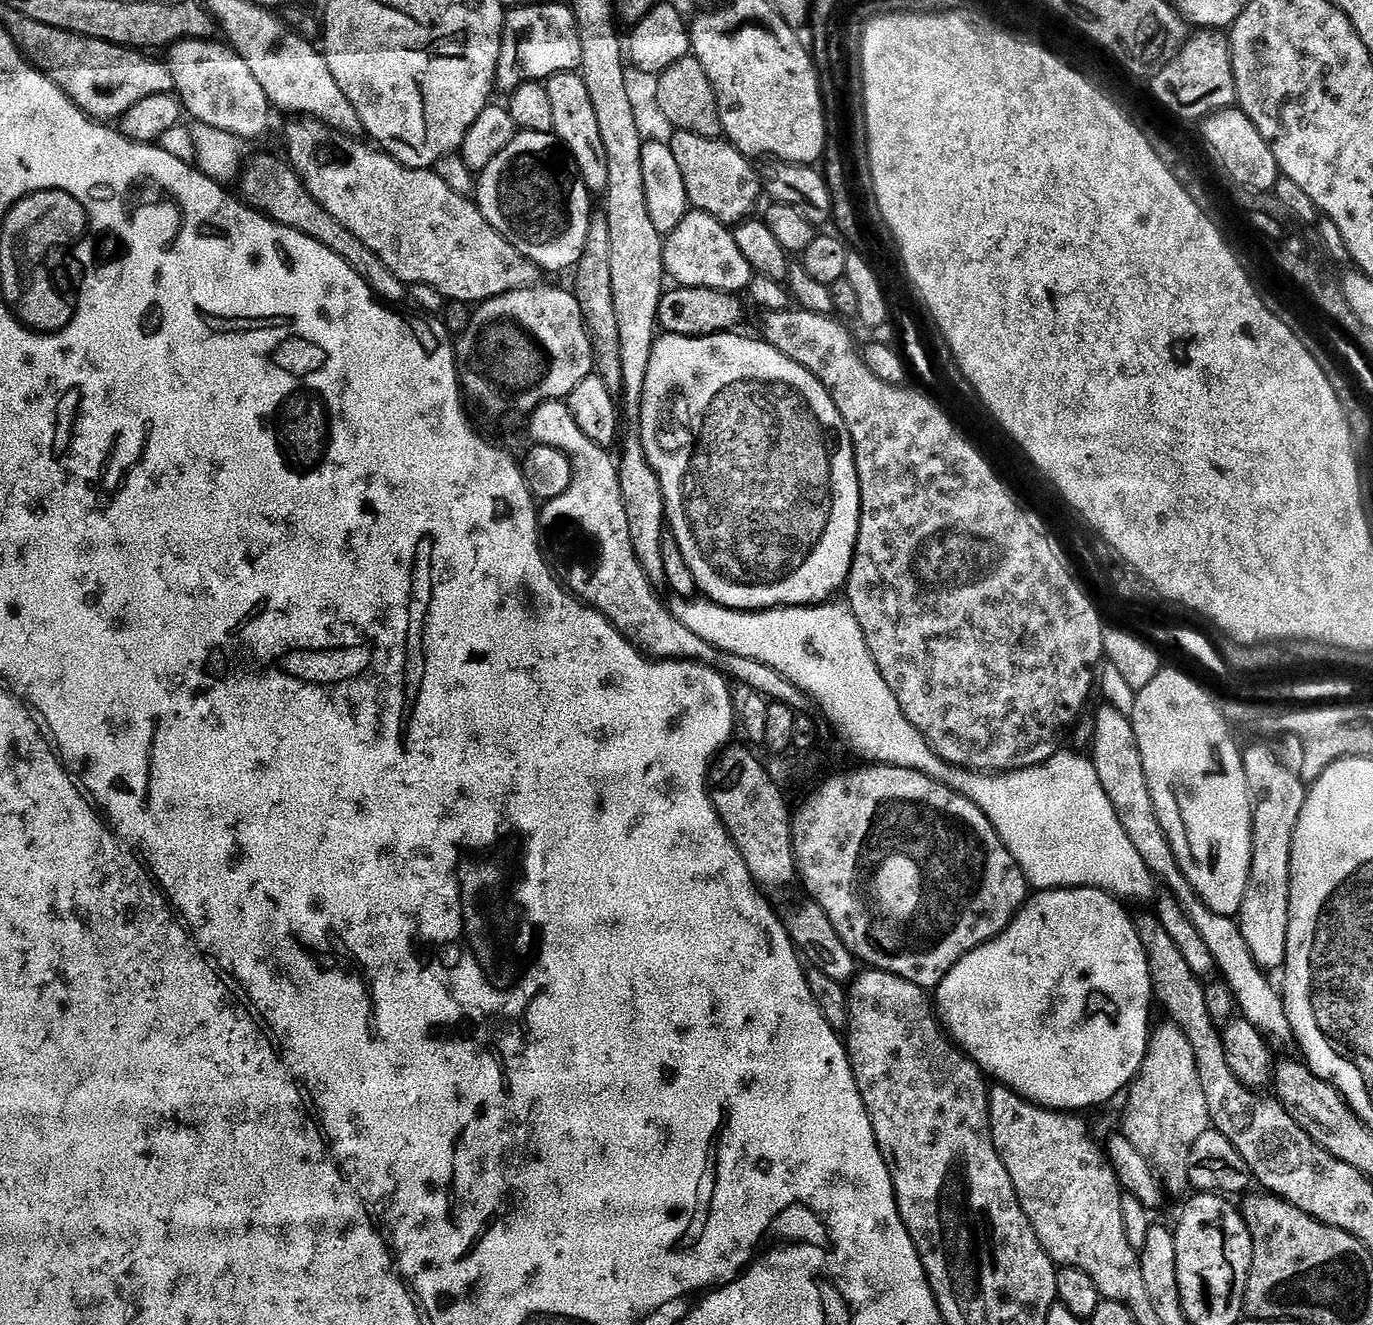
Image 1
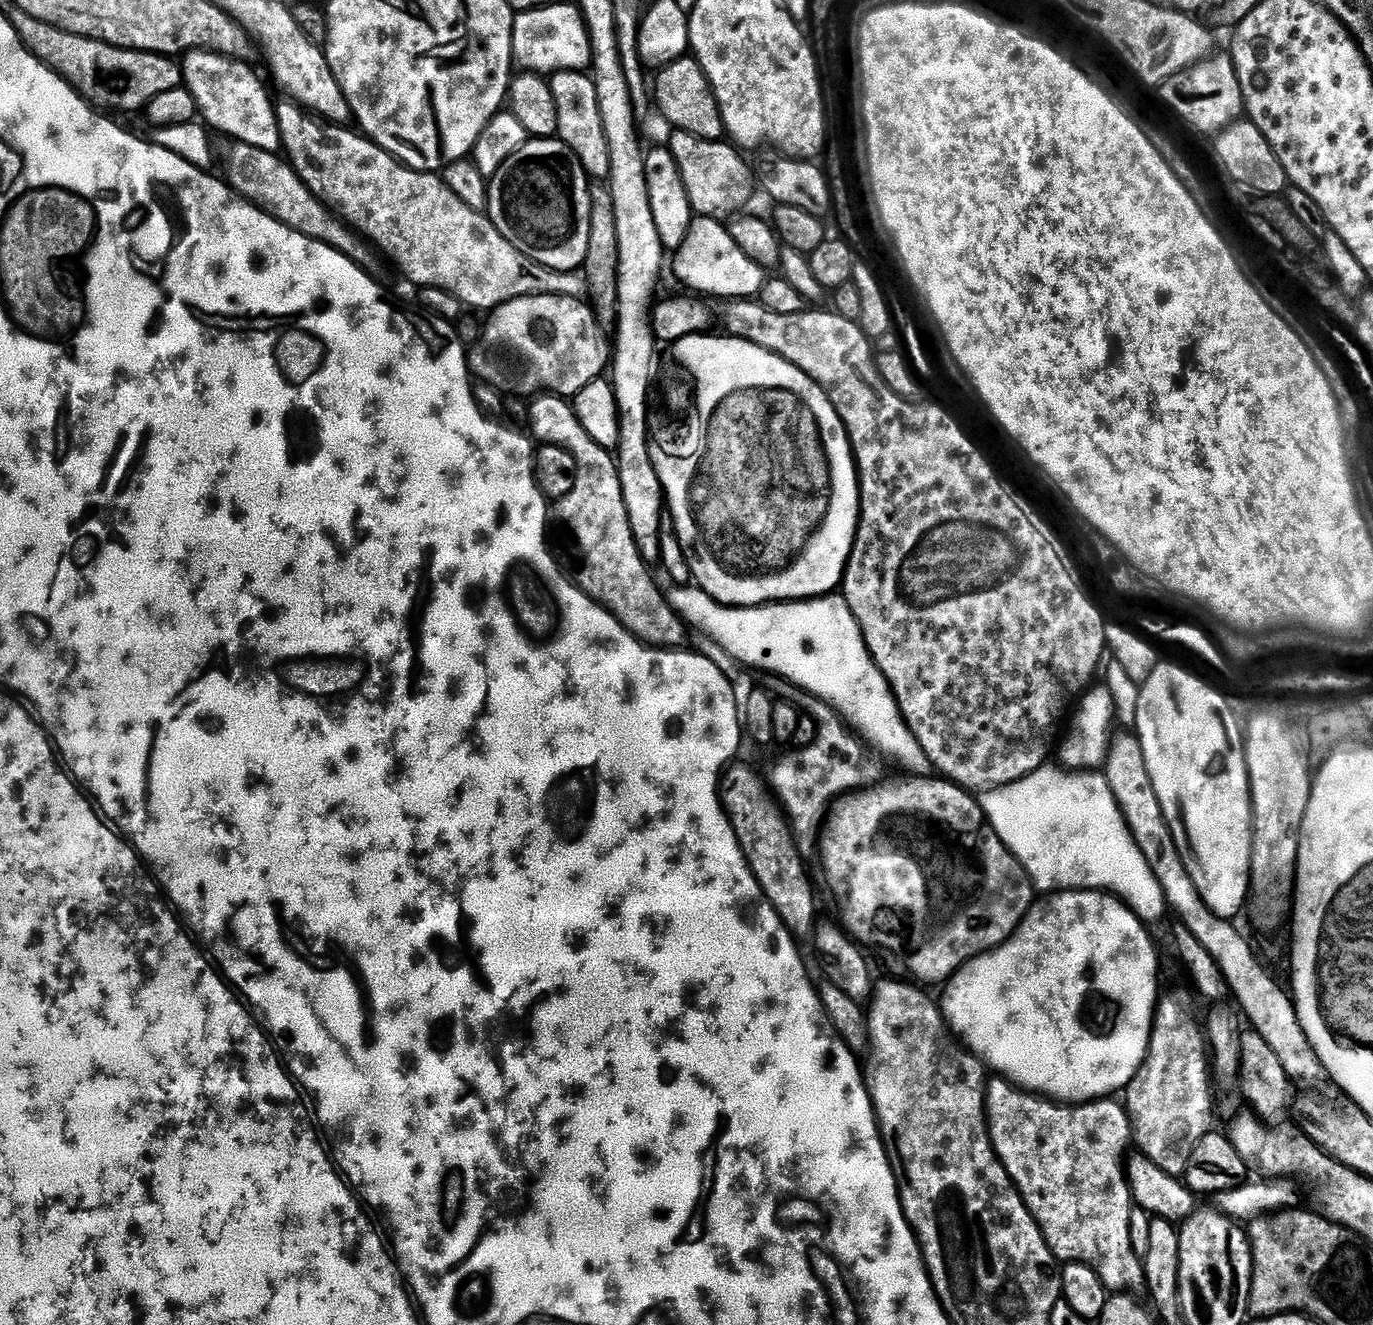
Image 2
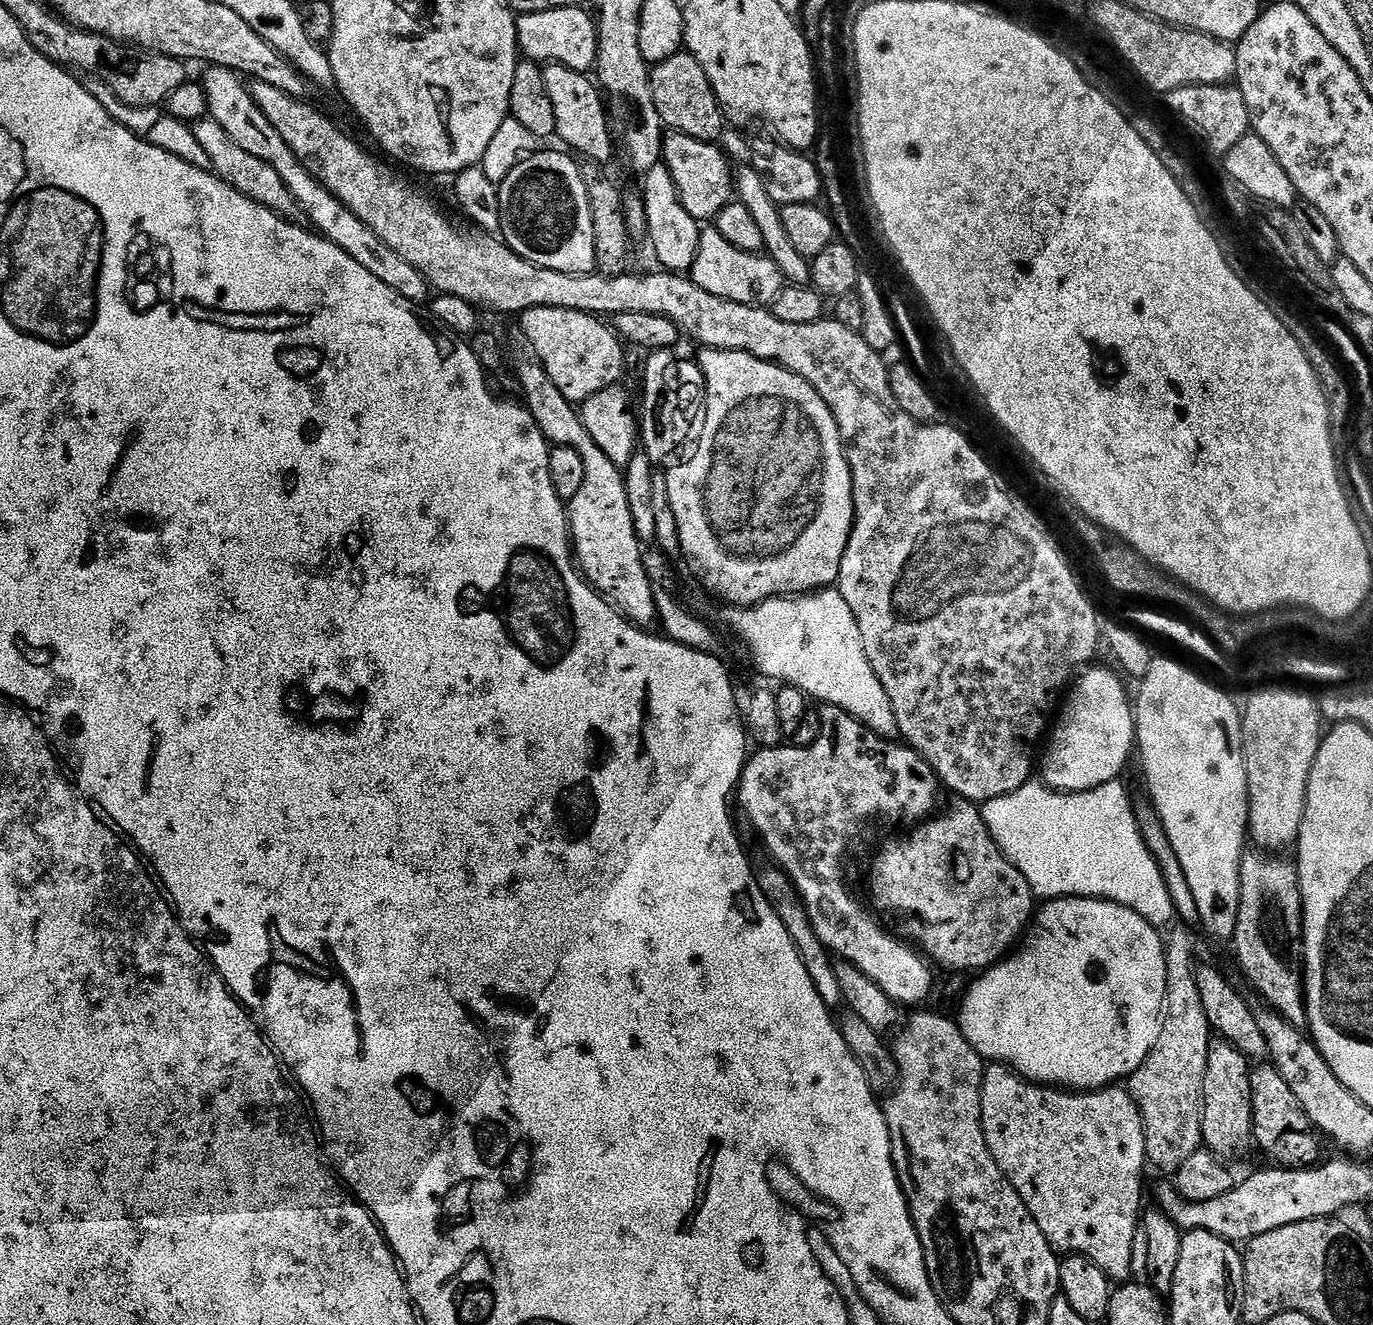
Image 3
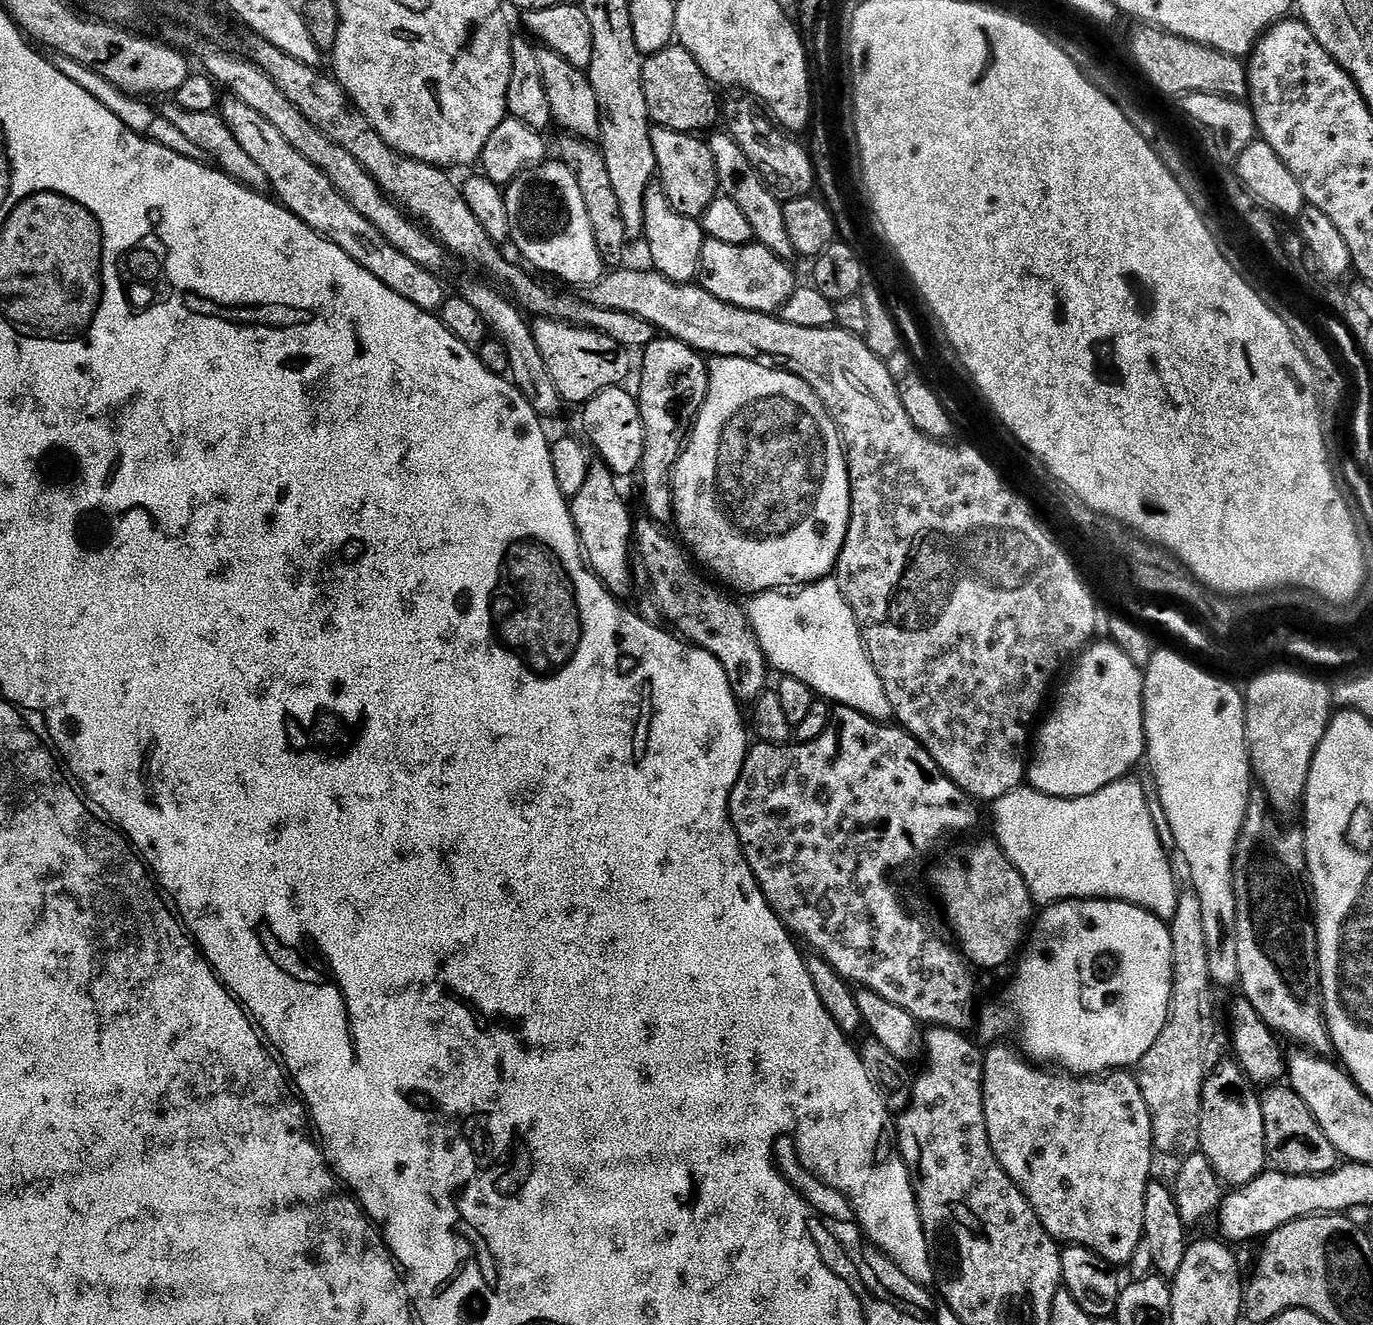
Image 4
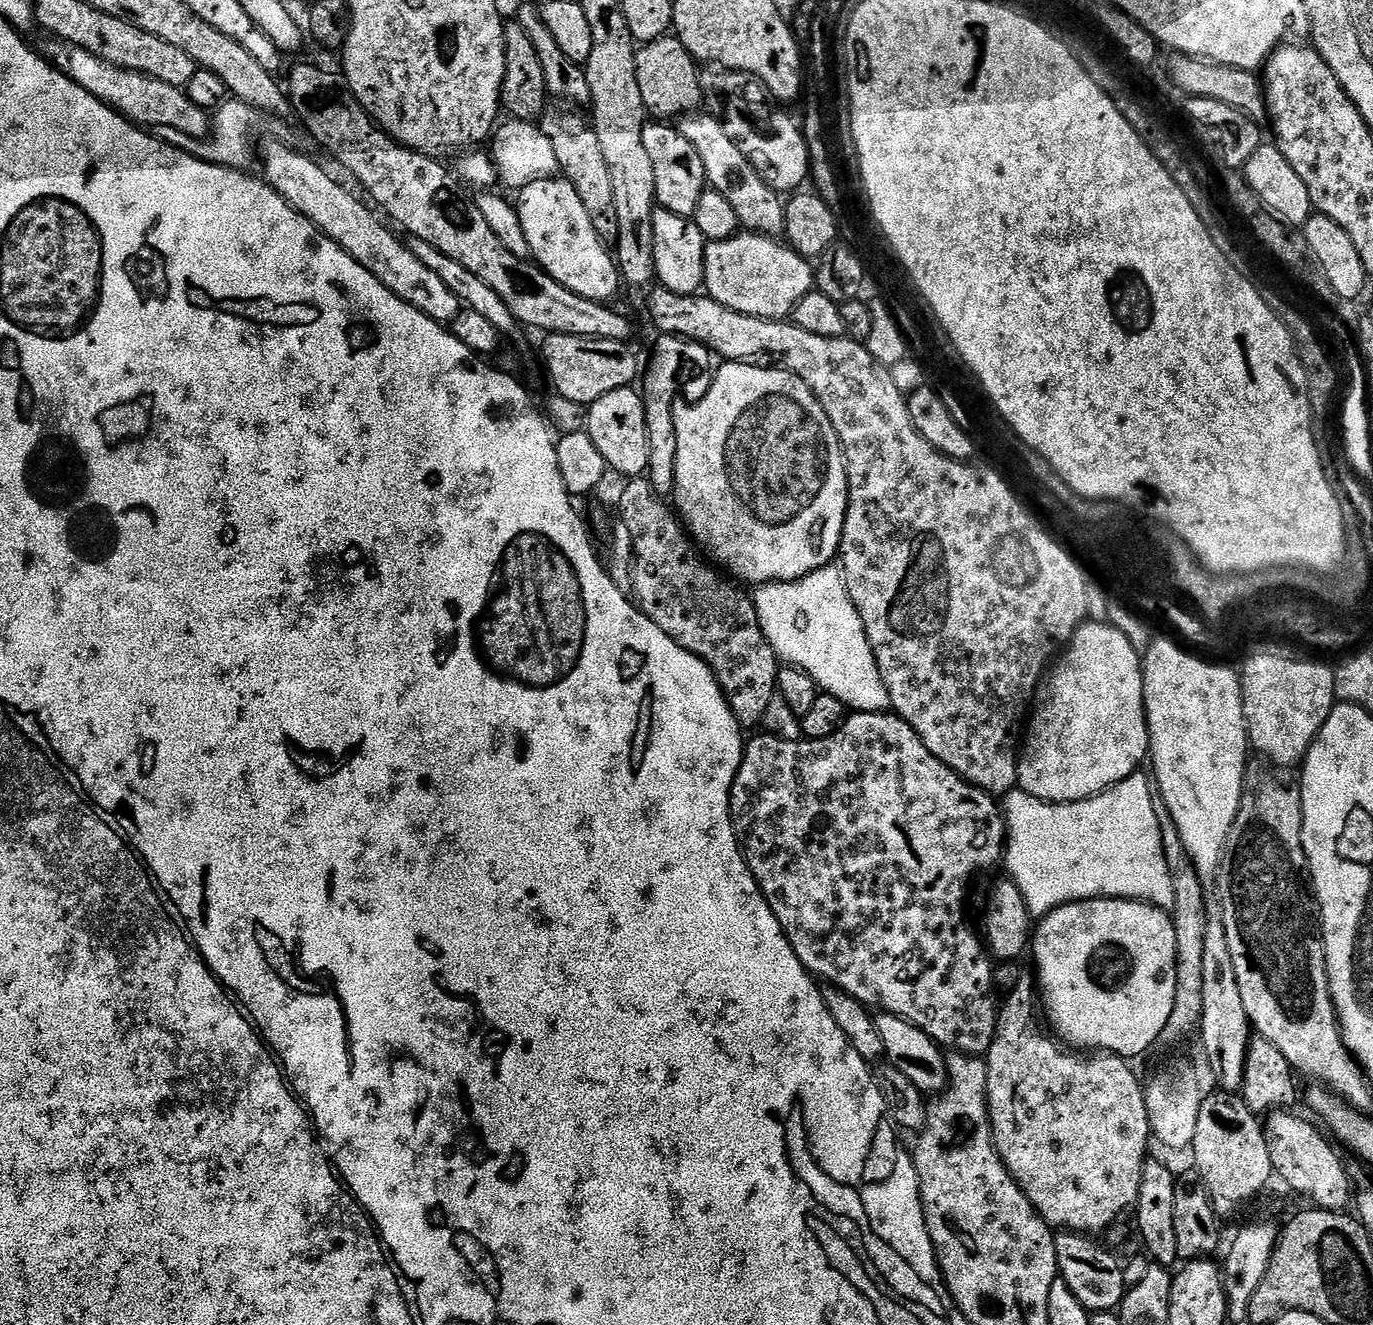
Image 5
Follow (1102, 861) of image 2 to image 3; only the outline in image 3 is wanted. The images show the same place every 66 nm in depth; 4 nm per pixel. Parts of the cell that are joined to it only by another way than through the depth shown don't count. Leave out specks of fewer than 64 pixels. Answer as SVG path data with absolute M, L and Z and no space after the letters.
M1029 782L1010 794L987 801L982 808L984 821L1008 861L1015 864L1032 887L1033 897L1045 901L1065 896L1113 900L1116 904L1133 908L1157 930L1164 930L1177 919L1176 907L1170 898L1170 890L1166 890L1162 870L1154 862L1140 833L1134 800L1128 797L1122 785L1113 782L1098 786L1092 792L1058 792L1043 782Z

